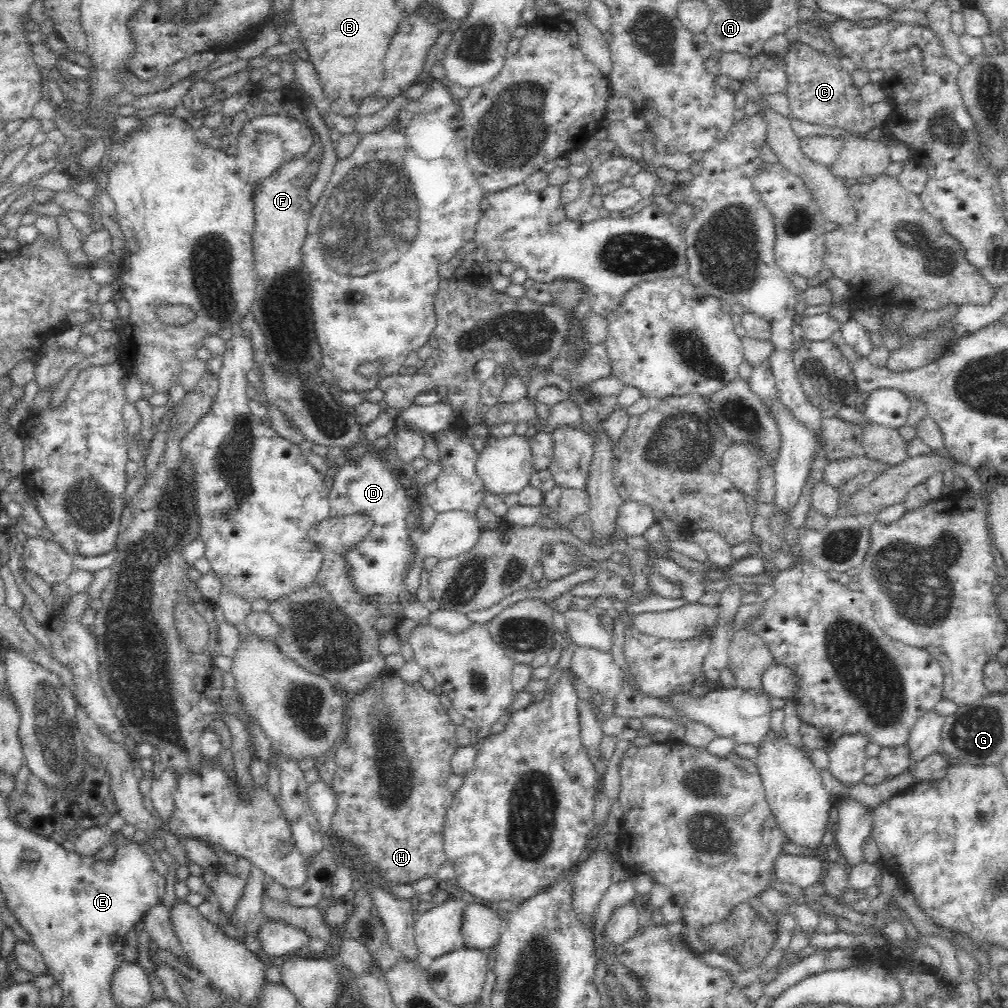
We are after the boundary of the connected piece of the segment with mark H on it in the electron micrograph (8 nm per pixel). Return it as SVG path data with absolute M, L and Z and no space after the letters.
M387 668L378 673L363 689L356 691L356 694L352 696L352 700L348 702L348 706L345 707L345 716L344 732L330 754L336 763L336 773L334 774L334 780L332 780L332 787L338 796L336 810L331 820L331 832L340 837L350 838L356 844L363 845L369 853L368 859L371 860L376 872L378 872L378 876L387 883L418 886L424 877L434 877L442 864L448 863L444 849L443 831L447 820L447 811L454 801L455 794L448 791L446 781L452 774L450 765L452 753L459 746L456 738L457 726L452 722L452 718L448 716L448 712L446 712L444 705L440 703L438 695L434 694L434 691L426 690L420 684L420 681L410 684L400 676L398 670L392 672Z

